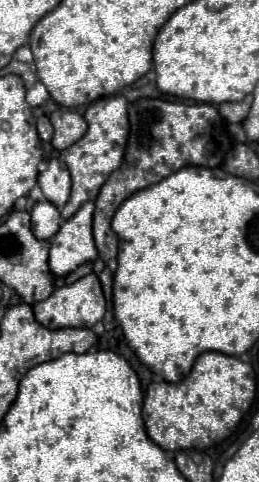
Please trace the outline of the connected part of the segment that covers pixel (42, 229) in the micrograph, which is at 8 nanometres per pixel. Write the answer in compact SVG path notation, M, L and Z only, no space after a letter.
M42 200L42 202L36 202L36 206L32 208L32 230L34 230L34 236L40 238L40 240L50 240L58 228L60 228L60 212L58 208L48 202L48 200Z

